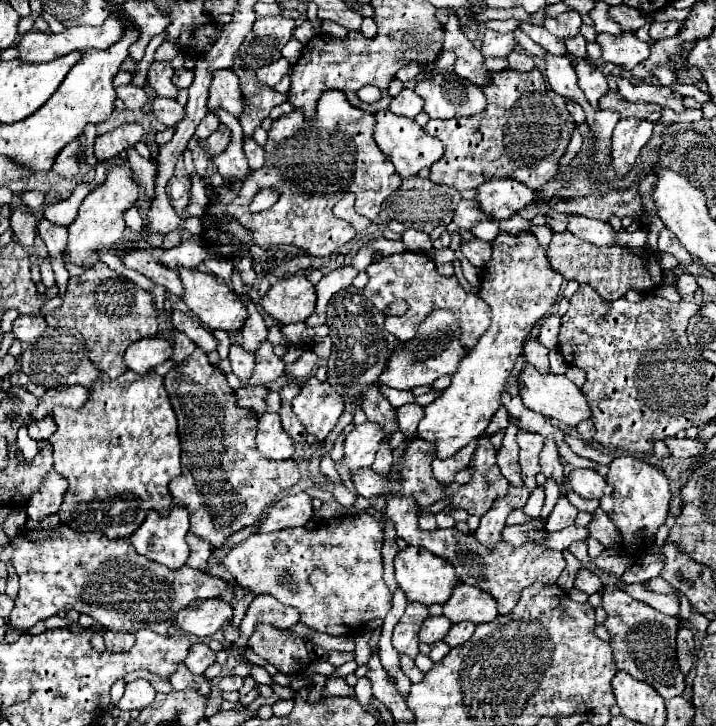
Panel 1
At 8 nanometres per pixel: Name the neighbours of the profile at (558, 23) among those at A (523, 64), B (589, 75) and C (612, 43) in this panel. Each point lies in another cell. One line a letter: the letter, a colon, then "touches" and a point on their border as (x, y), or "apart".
A: apart
B: apart
C: apart

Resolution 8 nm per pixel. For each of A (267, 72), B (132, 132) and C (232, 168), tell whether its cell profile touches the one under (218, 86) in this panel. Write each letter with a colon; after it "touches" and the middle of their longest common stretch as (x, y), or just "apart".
A: apart
B: apart
C: touches (228, 112)

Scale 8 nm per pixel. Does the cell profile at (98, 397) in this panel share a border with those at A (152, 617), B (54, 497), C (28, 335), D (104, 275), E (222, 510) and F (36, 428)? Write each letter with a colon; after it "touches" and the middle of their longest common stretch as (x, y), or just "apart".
A: touches (93, 530)
B: touches (66, 489)
C: apart
D: touches (113, 378)
E: touches (178, 438)
F: touches (55, 426)

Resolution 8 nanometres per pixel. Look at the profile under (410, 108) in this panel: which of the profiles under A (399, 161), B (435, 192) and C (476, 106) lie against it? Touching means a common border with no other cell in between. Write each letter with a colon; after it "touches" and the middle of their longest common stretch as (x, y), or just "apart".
A: touches (399, 114)
B: apart
C: touches (420, 98)

